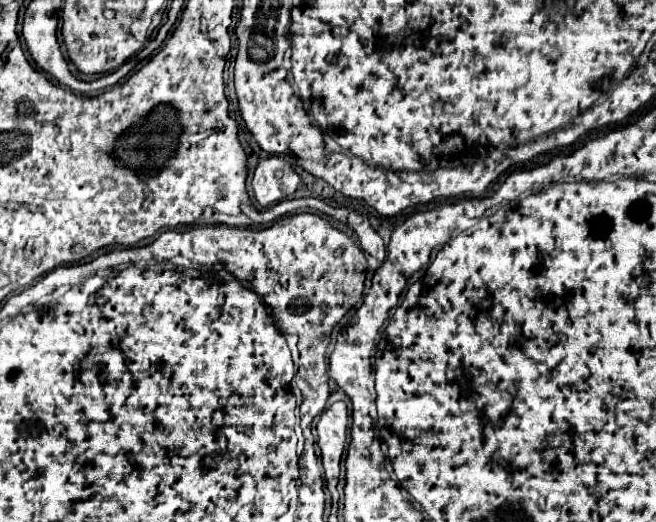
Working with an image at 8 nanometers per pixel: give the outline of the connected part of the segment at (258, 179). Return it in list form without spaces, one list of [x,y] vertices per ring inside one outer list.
[[[278,156],[260,160],[252,176],[254,198],[261,208],[270,208],[282,200],[288,200],[298,186],[298,172]]]

